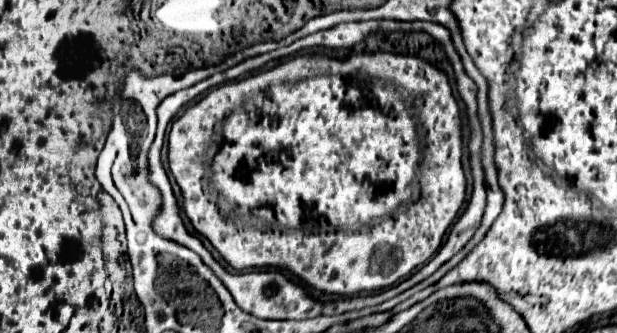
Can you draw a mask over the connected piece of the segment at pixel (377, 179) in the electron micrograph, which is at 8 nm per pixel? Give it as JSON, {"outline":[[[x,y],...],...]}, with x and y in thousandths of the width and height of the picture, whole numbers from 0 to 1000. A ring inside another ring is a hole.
{"outline":[[[606,156],[606,162],[580,162],[567,168],[561,180],[532,174],[525,162],[502,162],[502,168],[480,168],[467,186],[457,186],[444,198],[441,210],[418,216],[415,228],[404,228],[389,243],[376,243],[360,252],[340,270],[327,300],[305,318],[295,348],[288,348],[279,366],[279,390],[272,402],[272,505],[285,541],[285,553],[295,571],[295,631],[308,655],[314,691],[340,721],[340,733],[357,757],[357,769],[379,805],[379,811],[399,811],[399,805],[457,805],[483,829],[496,859],[525,877],[525,883],[545,883],[545,889],[577,889],[577,883],[603,883],[613,871],[626,871],[639,853],[645,853],[652,835],[661,835],[677,799],[687,799],[713,745],[716,715],[723,691],[736,673],[746,619],[755,595],[755,529],[749,505],[749,354],[742,306],[733,282],[733,258],[726,240],[726,222],[707,204],[703,192],[674,174],[674,168],[648,168],[632,156]],[[593,222],[603,228],[606,258],[600,270],[577,264],[574,234]],[[665,288],[687,288],[681,306],[665,306]],[[327,486],[347,498],[344,505],[344,565],[347,577],[331,565],[334,505]],[[642,517],[674,517],[674,541],[655,541],[655,589],[642,589]],[[674,559],[681,559],[681,601],[665,607],[665,583],[671,583]],[[350,589],[363,601],[366,625],[363,637],[350,613]]]}

